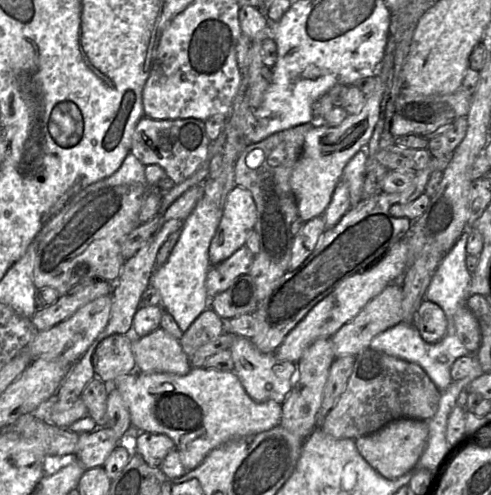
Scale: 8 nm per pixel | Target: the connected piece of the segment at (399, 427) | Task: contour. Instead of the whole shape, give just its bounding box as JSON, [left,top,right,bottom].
[355,418,428,479]

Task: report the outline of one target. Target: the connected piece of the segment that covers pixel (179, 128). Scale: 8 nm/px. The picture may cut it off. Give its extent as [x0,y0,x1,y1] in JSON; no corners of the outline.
[130,116,210,184]

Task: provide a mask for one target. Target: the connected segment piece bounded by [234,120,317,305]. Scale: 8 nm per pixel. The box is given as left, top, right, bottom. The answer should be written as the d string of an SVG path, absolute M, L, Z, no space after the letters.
M312 120L312 122L274 133L260 142L248 145L235 162L235 184L247 188L252 193L257 207L257 221L254 229L259 234L260 249L257 254L254 254L249 275L257 287L258 305L288 270L294 240L291 226L298 216L290 177L302 153L305 136L316 125L317 122Z

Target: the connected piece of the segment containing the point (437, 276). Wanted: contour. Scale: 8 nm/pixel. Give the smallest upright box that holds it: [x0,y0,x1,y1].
[424,226,471,322]

